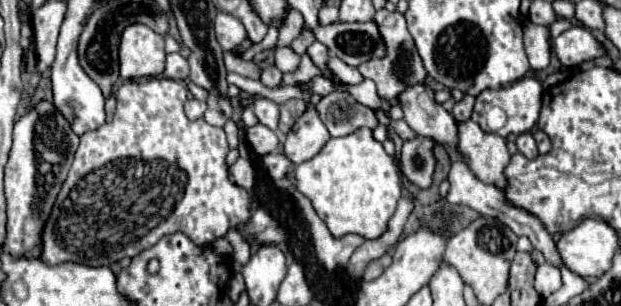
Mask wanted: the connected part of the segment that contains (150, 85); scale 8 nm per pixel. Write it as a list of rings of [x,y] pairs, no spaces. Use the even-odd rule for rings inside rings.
[[[143,78],[143,80],[127,80],[121,84],[121,88],[117,90],[117,110],[115,110],[115,118],[109,124],[103,124],[99,130],[93,130],[89,134],[81,136],[81,144],[75,152],[75,160],[71,164],[69,176],[65,180],[65,186],[61,188],[61,194],[57,196],[53,214],[49,218],[49,222],[45,224],[43,230],[43,262],[53,266],[53,264],[61,264],[61,262],[77,262],[77,264],[85,264],[85,266],[111,266],[113,262],[123,260],[125,256],[133,258],[139,252],[155,246],[163,236],[167,234],[175,234],[175,232],[183,232],[185,236],[189,236],[197,246],[209,246],[213,244],[217,238],[225,236],[225,232],[231,226],[241,226],[249,220],[251,212],[249,212],[249,204],[251,204],[251,196],[245,188],[235,186],[229,180],[229,170],[225,166],[225,154],[229,152],[227,146],[227,138],[223,128],[215,128],[209,126],[205,120],[189,120],[183,112],[183,104],[187,100],[187,84],[185,82],[175,82],[175,80],[167,80],[167,78]]]

